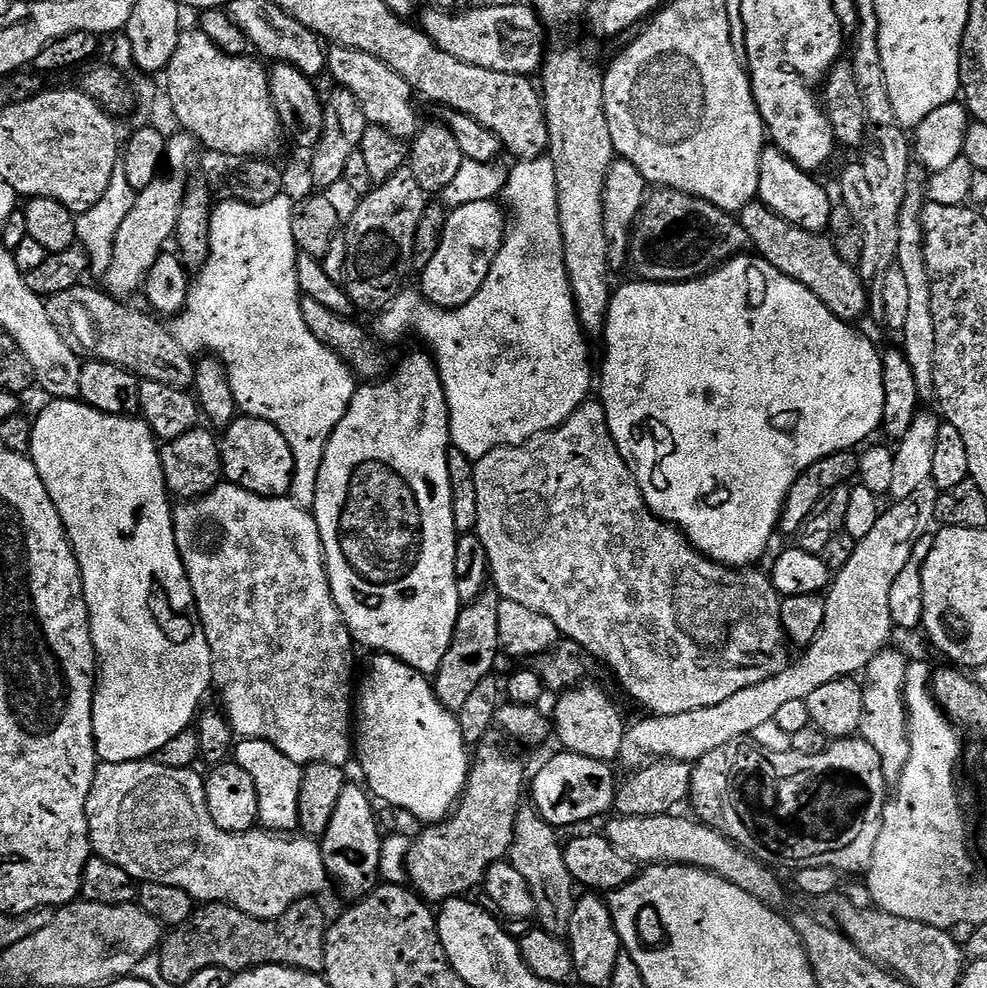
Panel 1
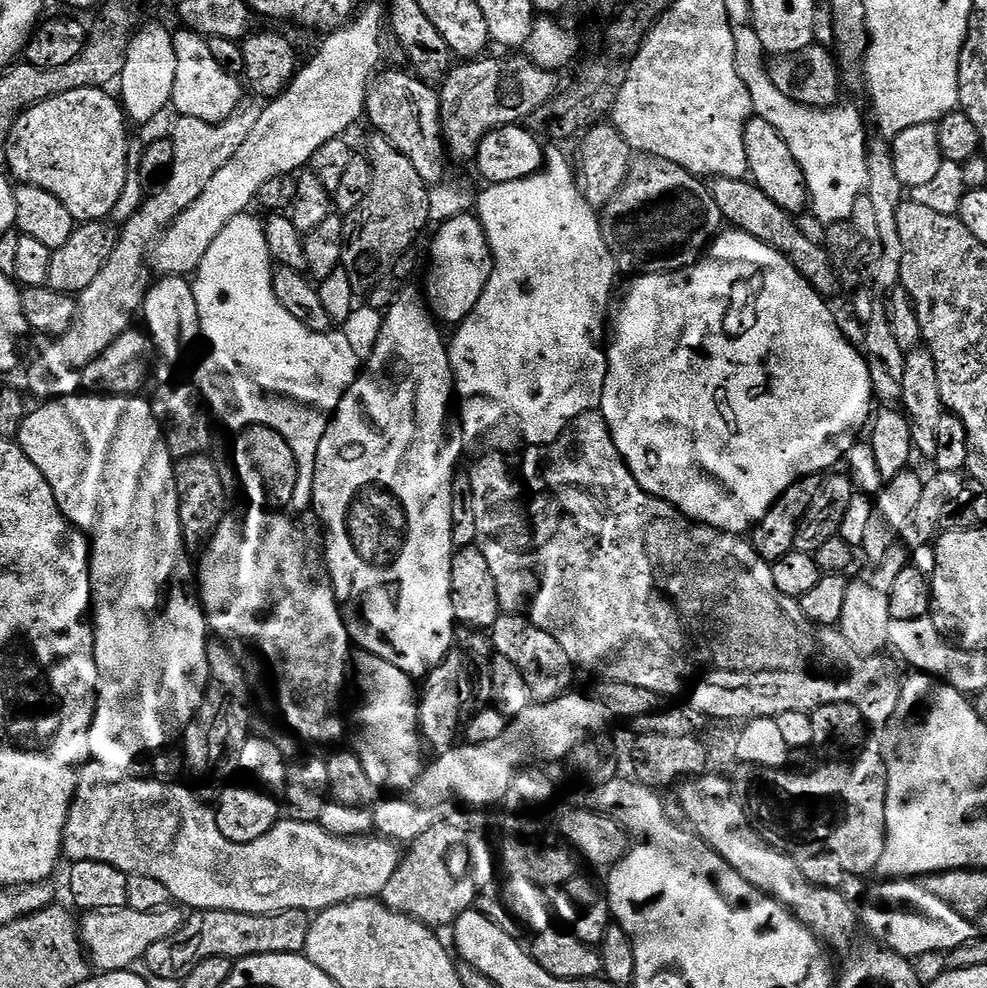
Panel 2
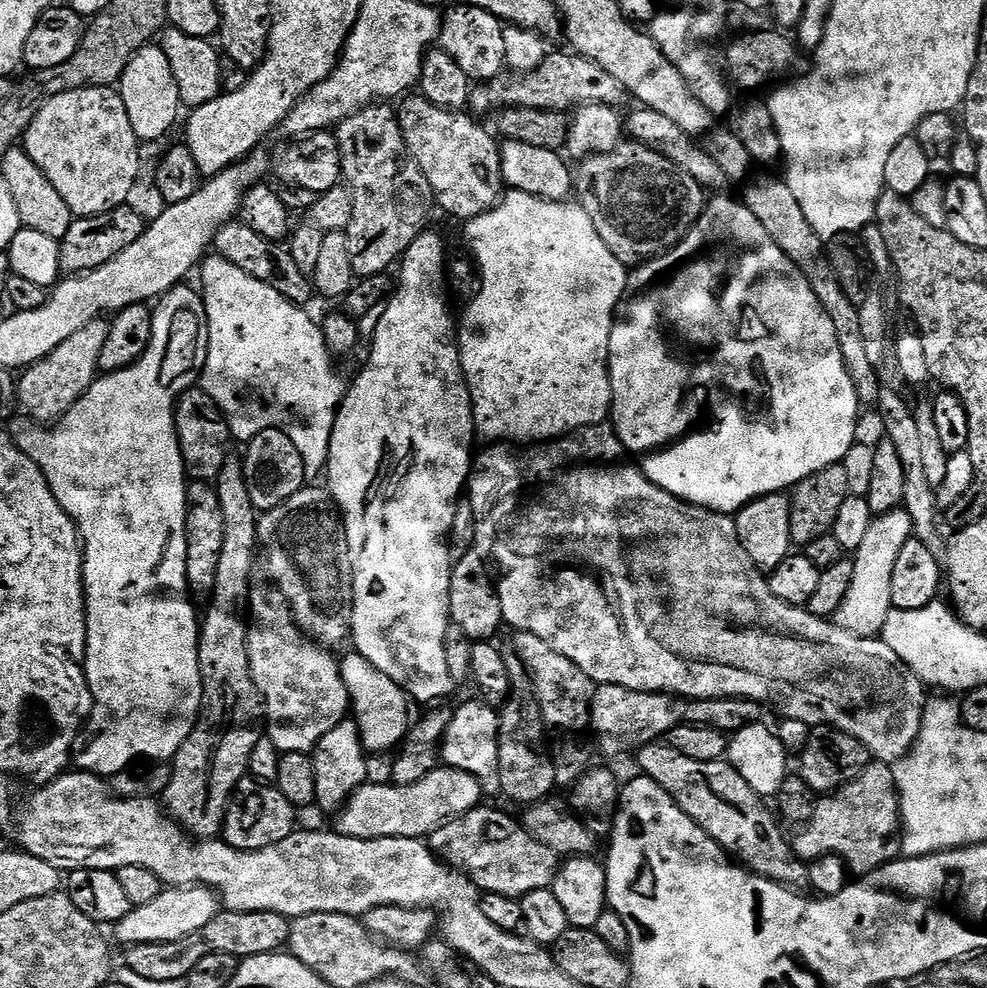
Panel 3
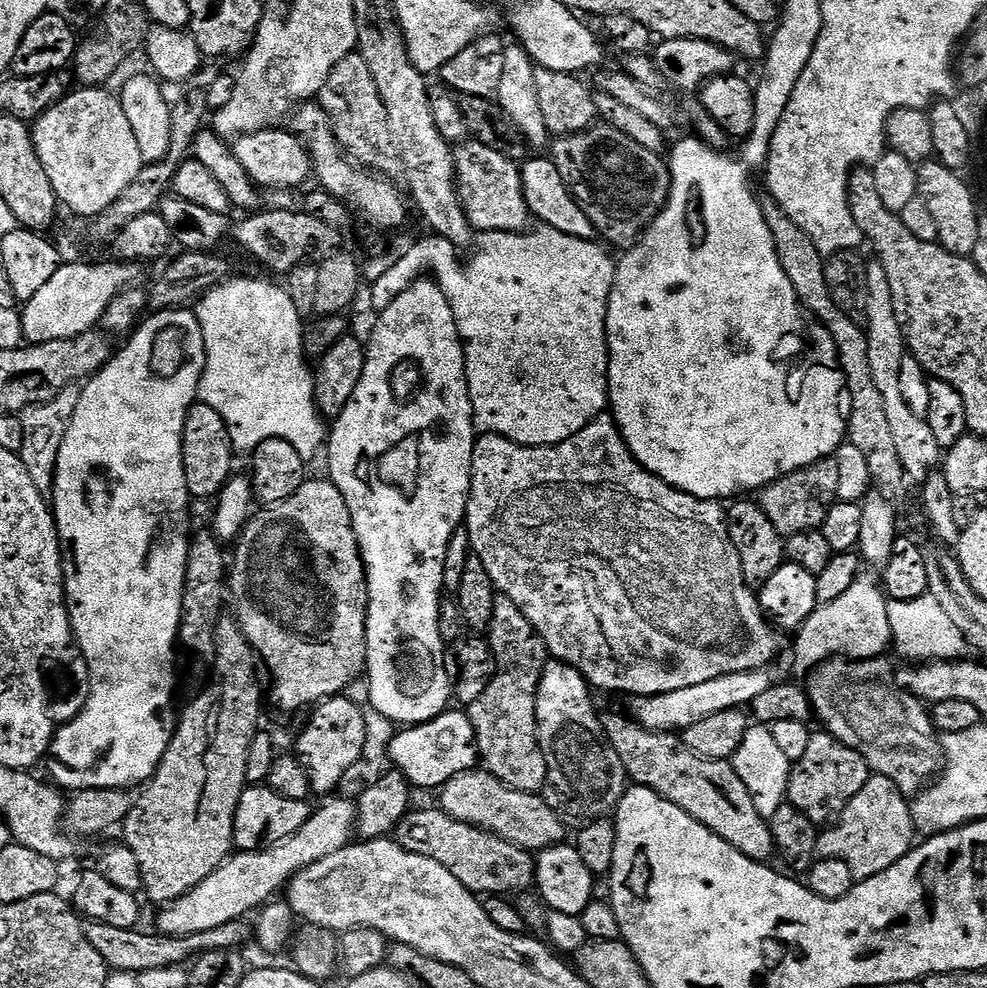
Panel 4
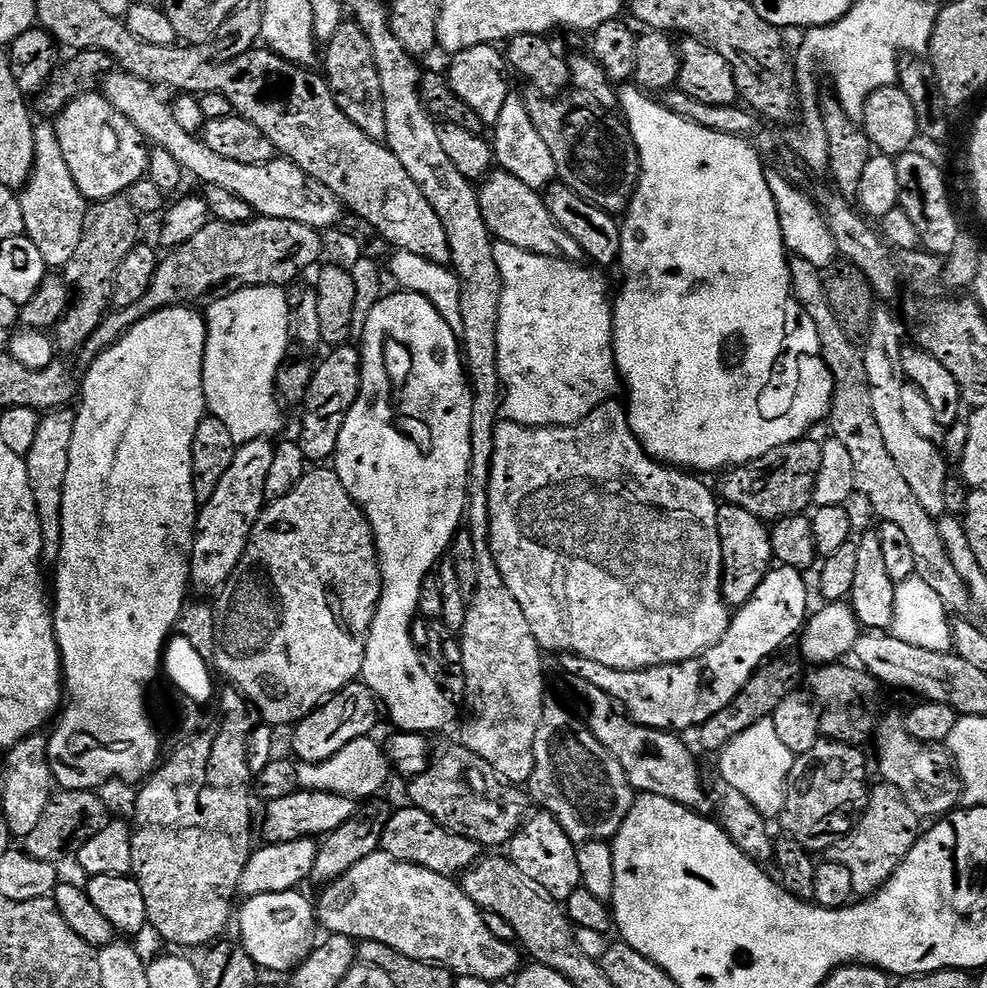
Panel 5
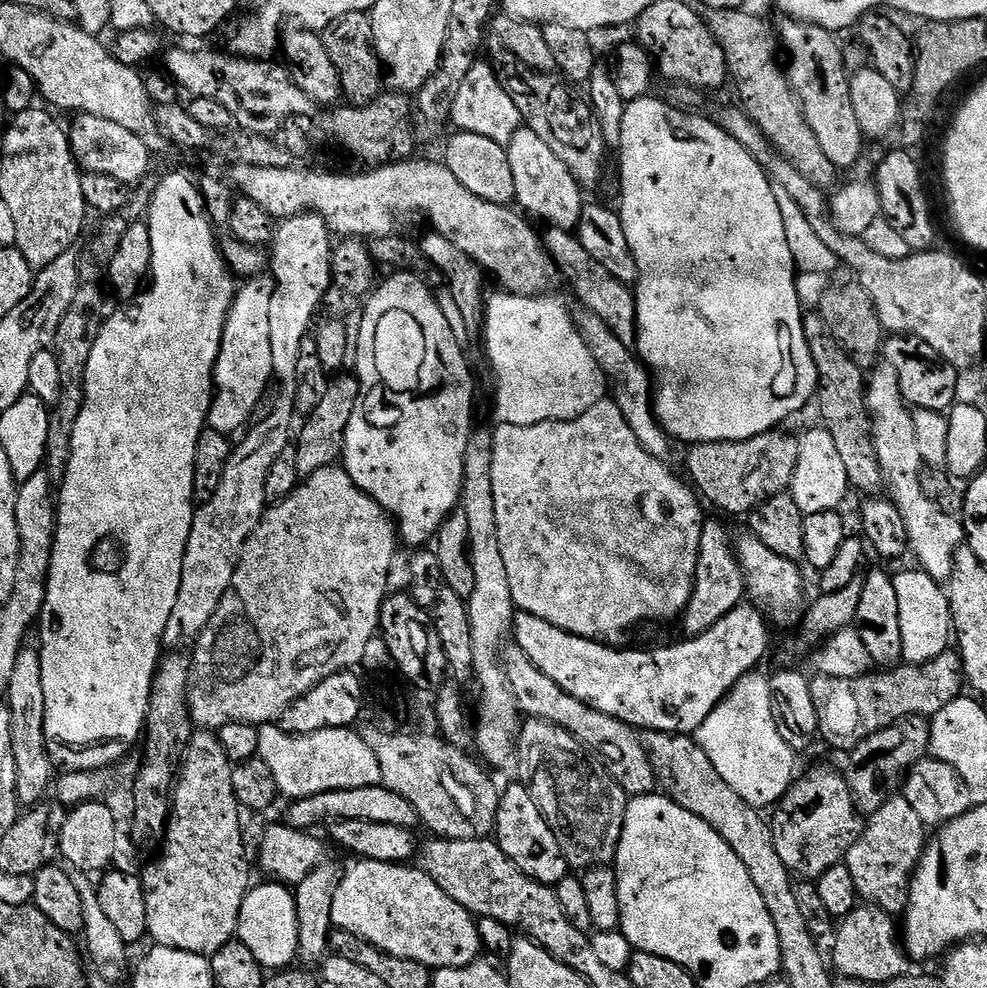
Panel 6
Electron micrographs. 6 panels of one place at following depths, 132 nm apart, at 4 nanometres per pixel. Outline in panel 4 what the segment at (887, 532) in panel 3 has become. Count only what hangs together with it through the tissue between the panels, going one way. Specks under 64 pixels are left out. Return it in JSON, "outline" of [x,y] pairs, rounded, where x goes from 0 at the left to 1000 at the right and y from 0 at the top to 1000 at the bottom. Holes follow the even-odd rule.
{"outline":[[[873,581],[865,589],[865,593],[861,593],[861,597],[857,597],[857,601],[853,601],[853,605],[845,605],[843,611],[833,611],[827,614],[821,621],[821,626],[817,626],[817,630],[811,633],[806,649],[802,652],[802,672],[809,679],[818,681],[820,678],[826,677],[834,668],[839,668],[842,664],[860,664],[858,667],[863,670],[877,670],[882,666],[895,665],[895,660],[902,656],[904,647],[904,639],[902,638],[902,630],[900,626],[900,612],[902,608],[894,594],[893,588],[888,587],[879,581]]]}

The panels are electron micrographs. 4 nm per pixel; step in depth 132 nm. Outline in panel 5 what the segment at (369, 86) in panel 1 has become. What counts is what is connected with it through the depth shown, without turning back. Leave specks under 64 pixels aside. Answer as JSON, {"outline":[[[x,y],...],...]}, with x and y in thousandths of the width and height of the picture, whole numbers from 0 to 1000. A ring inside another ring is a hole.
{"outline":[[[499,172],[490,179],[485,187],[486,212],[494,234],[506,246],[525,249],[534,255],[540,255],[553,261],[588,265],[593,262],[593,255],[561,221],[555,212],[555,203],[544,191],[525,184],[521,176],[510,172]]]}

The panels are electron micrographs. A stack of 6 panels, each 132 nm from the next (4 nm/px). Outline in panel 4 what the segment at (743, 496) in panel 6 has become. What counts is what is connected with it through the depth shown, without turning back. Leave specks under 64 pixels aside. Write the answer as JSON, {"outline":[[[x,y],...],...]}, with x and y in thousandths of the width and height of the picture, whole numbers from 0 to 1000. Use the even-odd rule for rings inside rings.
{"outline":[[[846,464],[830,466],[816,474],[804,476],[775,494],[769,495],[768,509],[780,528],[784,528],[784,536],[792,544],[813,540],[817,536],[834,535],[837,520],[849,508],[849,468]]]}

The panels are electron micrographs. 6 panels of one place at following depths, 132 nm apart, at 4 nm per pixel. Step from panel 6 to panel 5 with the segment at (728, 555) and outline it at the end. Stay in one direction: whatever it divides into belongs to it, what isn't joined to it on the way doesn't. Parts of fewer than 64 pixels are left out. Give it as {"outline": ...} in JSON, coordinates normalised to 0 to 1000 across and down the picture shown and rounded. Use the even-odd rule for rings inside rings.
{"outline":[[[730,509],[727,513],[727,545],[732,549],[732,601],[739,616],[745,617],[756,609],[772,593],[784,574],[784,564],[780,553],[780,534],[760,516],[752,512]]]}

